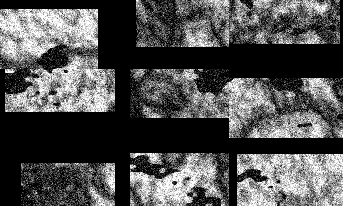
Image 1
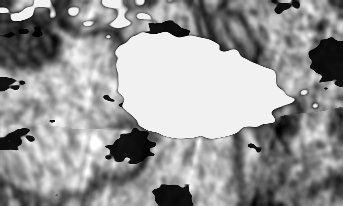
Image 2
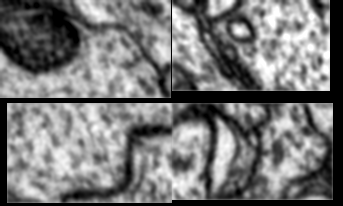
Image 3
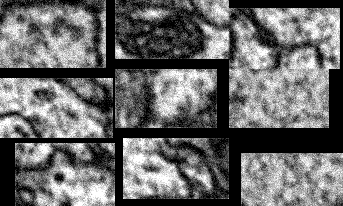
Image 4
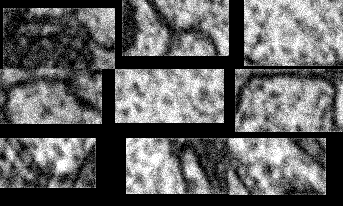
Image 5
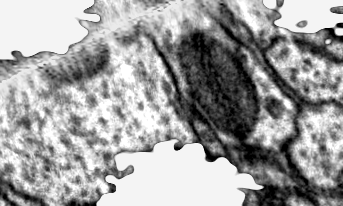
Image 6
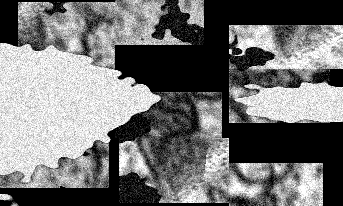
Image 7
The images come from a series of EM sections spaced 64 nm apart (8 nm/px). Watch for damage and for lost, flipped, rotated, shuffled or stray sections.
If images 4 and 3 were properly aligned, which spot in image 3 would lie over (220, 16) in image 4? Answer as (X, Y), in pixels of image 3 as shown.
(98, 20)

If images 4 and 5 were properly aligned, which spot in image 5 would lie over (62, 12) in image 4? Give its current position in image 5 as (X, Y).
(306, 77)

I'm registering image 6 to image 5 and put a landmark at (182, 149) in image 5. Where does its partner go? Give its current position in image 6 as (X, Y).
(182, 94)

